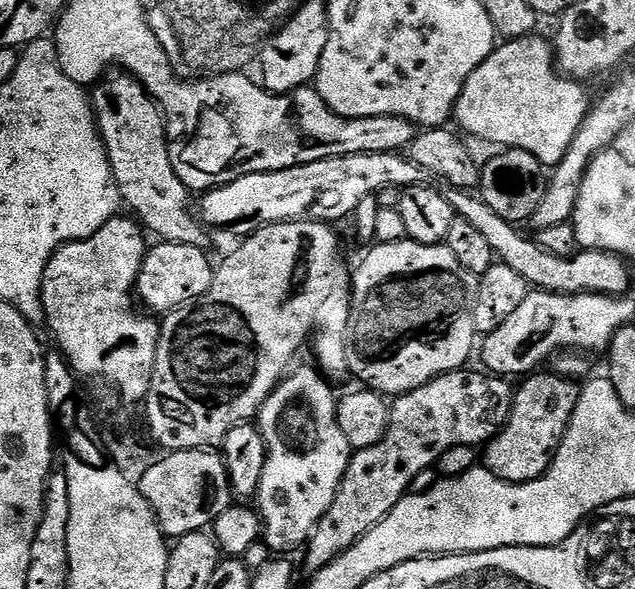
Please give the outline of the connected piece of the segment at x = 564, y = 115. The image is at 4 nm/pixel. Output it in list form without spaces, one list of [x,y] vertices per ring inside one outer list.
[[[533,33],[522,39],[509,39],[501,42],[466,81],[456,102],[455,122],[460,122],[461,132],[469,131],[488,143],[497,143],[497,148],[517,147],[534,153],[545,168],[552,169],[560,163],[570,149],[571,142],[588,115],[590,98],[583,82],[577,81],[558,70],[554,47],[551,42],[539,39]]]

